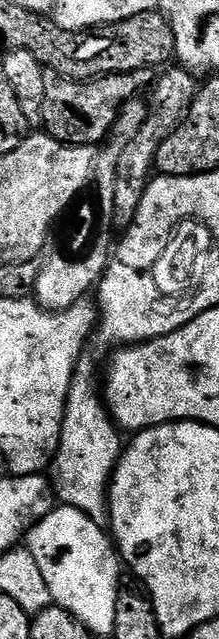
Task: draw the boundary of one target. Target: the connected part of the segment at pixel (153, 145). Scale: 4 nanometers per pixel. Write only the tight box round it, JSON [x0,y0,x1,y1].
[114,65,198,229]

